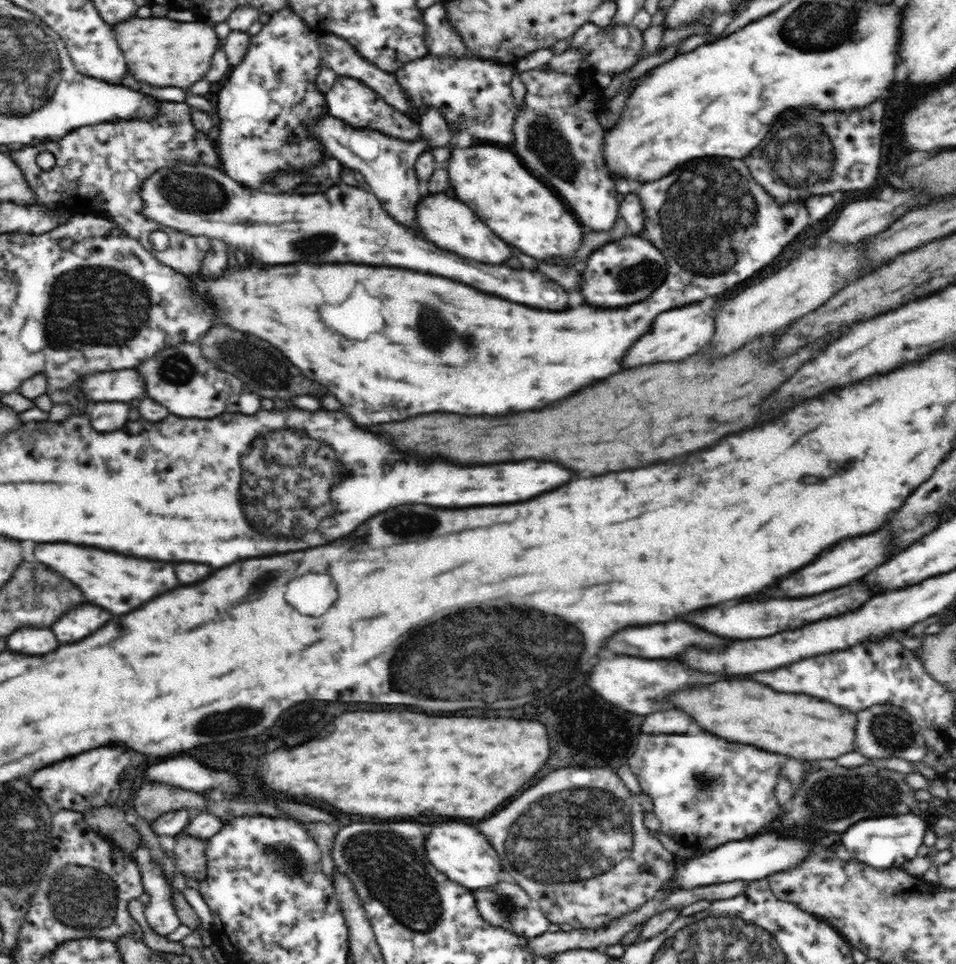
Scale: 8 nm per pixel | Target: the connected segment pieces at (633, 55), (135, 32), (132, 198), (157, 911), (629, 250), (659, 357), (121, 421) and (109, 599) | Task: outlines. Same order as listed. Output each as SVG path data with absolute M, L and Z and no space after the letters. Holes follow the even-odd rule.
M588 22L580 26L570 37L570 47L578 49L585 56L586 65L590 65L590 68L602 71L602 73L608 73L612 77L619 72L631 70L641 59L639 54L642 53L642 42L642 31L632 24L604 29Z
M134 16L132 18L128 18L126 20L122 20L118 23L113 24L114 27L118 28L118 26L122 26L122 46L126 46L126 72L127 74L132 75L132 77L136 77L138 81L142 83L146 83L148 85L152 85L154 87L176 87L179 89L190 88L192 84L198 82L198 80L202 80L203 76L206 74L207 68L210 66L212 58L215 56L216 48L218 48L218 44L222 43L222 40L218 38L214 29L208 25L208 23L204 21L192 21L192 22L178 22L176 20L168 19L168 17L148 17L148 18L140 18Z
M160 101L157 115L149 121L146 118L100 121L71 130L58 144L24 145L24 148L10 150L9 155L21 170L35 202L55 206L72 215L103 217L122 233L137 240L158 262L190 276L200 268L206 250L214 243L206 235L182 233L174 227L160 225L156 219L148 219L142 215L144 201L138 195L142 184L162 168L172 168L178 164L204 164L221 169L215 139L191 123L190 111L191 107L186 102ZM42 152L57 155L58 162L50 170L44 170L36 163ZM154 230L163 230L168 234L170 244L165 250L158 251L152 247L148 236Z
M152 861L139 864L138 870L142 876L144 891L148 895L144 909L148 926L156 934L166 937L181 925L173 905L172 893L175 890L166 879L161 866L156 866Z
M621 238L602 245L600 250L588 256L586 268L582 272L580 292L590 306L614 309L640 302L662 284L662 270L666 270L666 259L649 240L644 238Z
M698 303L662 311L653 319L650 330L640 335L630 346L628 354L623 356L622 366L626 370L638 369L640 366L654 365L658 362L676 362L686 359L686 356L694 354L694 350L698 350L702 344L709 342L713 334L714 319Z
M99 402L94 403L90 412L90 424L97 431L113 431L122 428L128 420L130 406L122 402Z
M36 544L34 556L48 564L52 570L58 570L60 574L66 574L72 582L78 582L82 590L86 590L86 598L90 602L108 608L114 614L126 614L126 610L134 610L142 606L142 602L148 602L150 598L156 598L158 594L164 594L166 590L178 586L178 578L174 574L174 566L170 562L152 562L144 558L130 558L120 556L114 552L104 552L96 548L80 548L70 544Z

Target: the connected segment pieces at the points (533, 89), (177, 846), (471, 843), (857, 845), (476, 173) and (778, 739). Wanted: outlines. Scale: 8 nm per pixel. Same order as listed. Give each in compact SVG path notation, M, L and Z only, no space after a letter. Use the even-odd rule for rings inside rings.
M534 68L534 70L528 70L528 72L520 72L519 76L521 81L524 82L524 86L526 86L526 96L524 96L524 106L518 110L518 114L515 114L513 118L513 125L511 126L511 130L513 130L513 140L514 140L514 150L516 150L516 154L524 160L524 164L532 170L532 172L536 172L536 176L540 176L540 178L544 178L546 182L550 182L550 186L554 186L556 188L556 192L568 202L568 206L572 208L572 212L576 212L576 216L578 216L578 220L582 222L582 224L586 224L586 226L590 226L592 230L600 230L600 232L604 232L610 230L614 226L614 222L616 222L616 218L620 216L618 212L618 198L616 198L616 189L614 186L613 179L610 178L608 163L606 163L606 158L603 149L605 149L604 142L606 137L606 128L604 126L600 126L600 120L598 120L598 116L604 112L604 108L606 108L606 104L602 102L604 100L604 94L602 94L603 88L586 88L586 90L580 90L580 88L584 88L586 84L590 84L590 78L586 76L582 76L582 74L578 74L578 76L574 76L574 73L566 73L564 70L550 70L550 68Z
M183 832L174 837L173 855L177 870L193 889L204 881L207 870L206 843Z
M444 822L434 826L434 834L430 834L430 860L434 862L432 865L438 871L442 871L446 877L454 879L454 882L460 883L472 892L489 888L507 879L500 864L500 857L486 839L486 835L478 828L460 822Z
M916 814L888 815L881 818L868 818L852 824L846 832L840 834L840 844L846 847L852 859L870 866L882 868L900 867L904 862L912 860L922 846L924 833L928 824Z
M472 144L467 148L455 147L448 160L450 186L458 198L466 198L474 208L474 214L482 218L496 236L518 246L524 254L546 260L546 258L570 258L582 244L582 226L564 206L564 202L546 188L538 178L520 166L520 160L508 152L486 144ZM476 156L478 164L470 166L470 158Z
M720 680L714 684L684 688L668 698L668 702L686 712L700 728L730 742L752 744L770 753L786 755L809 763L824 758L840 758L854 748L856 716L834 710L830 702L810 698L806 694L782 694L754 680Z

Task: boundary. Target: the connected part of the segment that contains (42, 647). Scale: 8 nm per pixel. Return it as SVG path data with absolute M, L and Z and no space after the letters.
M20 628L6 640L10 650L26 650L26 654L46 654L58 646L56 636L48 628Z

